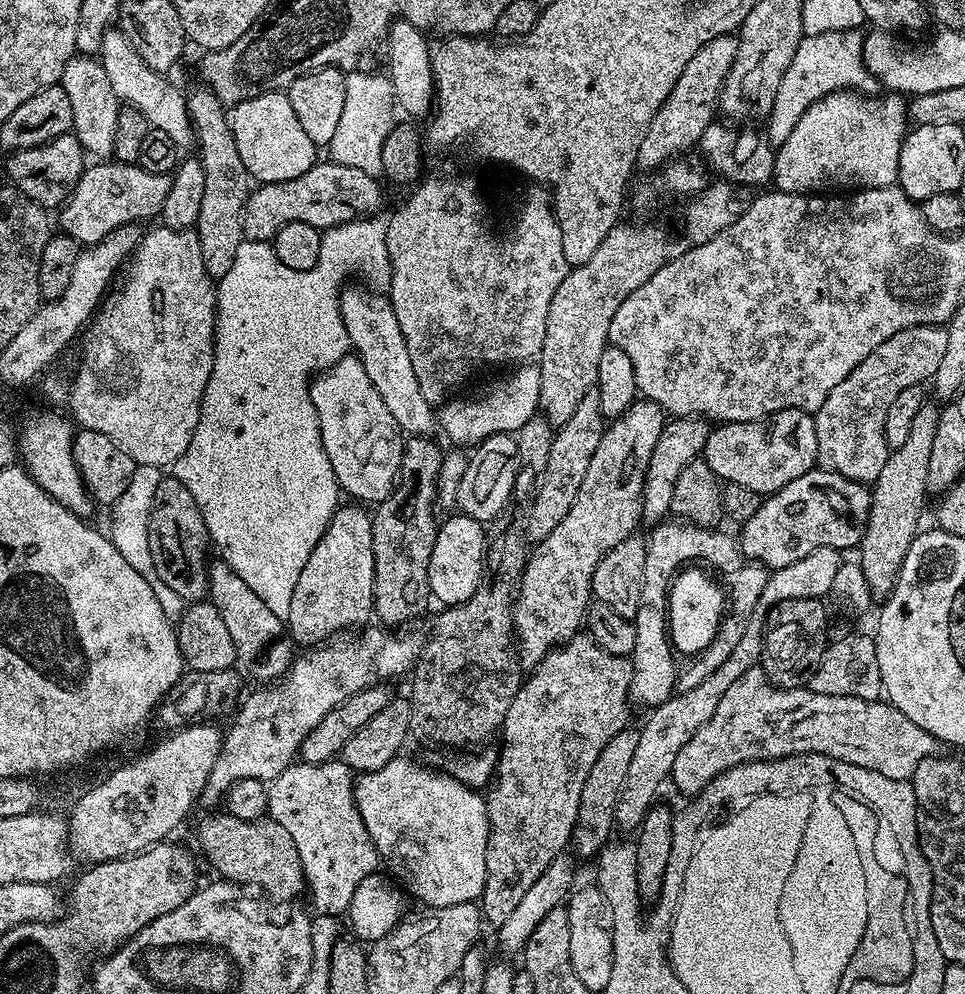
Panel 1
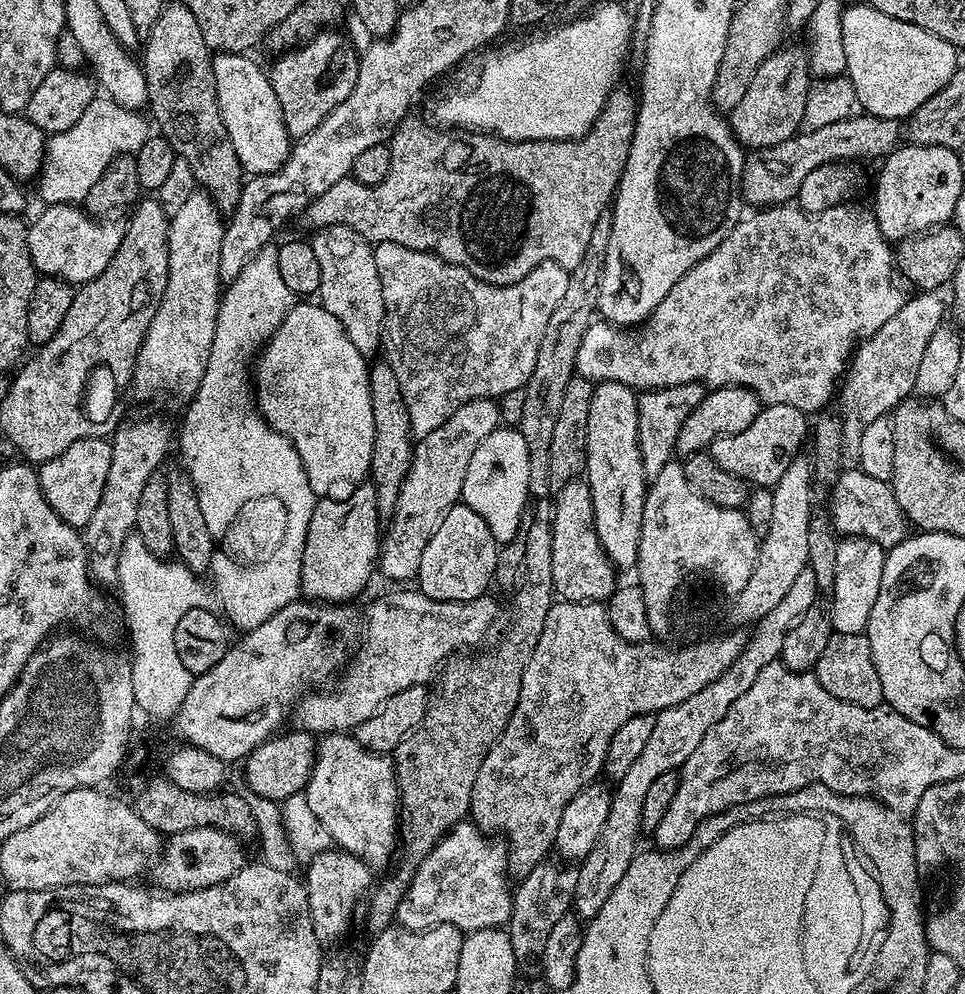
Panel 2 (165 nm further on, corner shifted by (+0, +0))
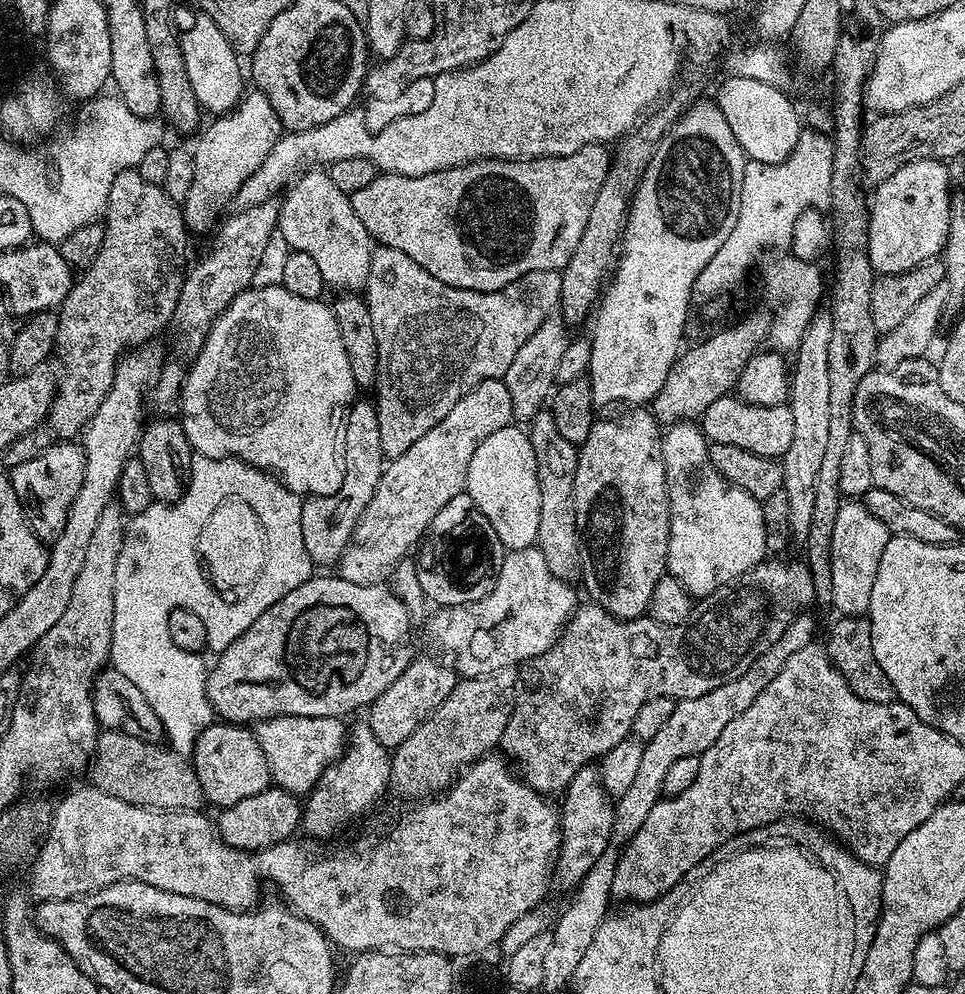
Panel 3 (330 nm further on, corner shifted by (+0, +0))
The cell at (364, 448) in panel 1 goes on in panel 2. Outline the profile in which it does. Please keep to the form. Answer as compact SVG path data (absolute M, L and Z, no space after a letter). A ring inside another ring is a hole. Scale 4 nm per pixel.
M296 302L293 303L291 310L286 314L286 318L278 326L278 330L269 338L268 343L264 345L262 351L259 353L258 359L254 364L254 403L261 416L268 423L268 427L278 430L286 438L290 438L290 442L296 450L298 450L298 456L302 458L302 466L306 470L306 478L308 479L308 485L310 490L314 490L314 494L317 498L322 500L345 500L350 498L350 494L354 494L354 490L360 487L369 479L372 470L372 455L374 454L374 409L370 407L370 386L368 385L368 369L370 367L369 361L360 353L358 346L354 346L354 342L350 342L350 338L346 338L346 330L342 330L342 322L338 322L338 318L334 318L334 314L330 314L326 309L318 302Z

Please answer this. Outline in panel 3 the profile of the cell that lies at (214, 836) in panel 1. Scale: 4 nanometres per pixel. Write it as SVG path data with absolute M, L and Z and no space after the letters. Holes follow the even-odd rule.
M101 731L91 772L96 779L93 780L95 787L114 798L122 798L122 802L143 808L158 808L166 812L199 812L206 804L196 766L189 757L178 754L171 746L132 737L122 731Z

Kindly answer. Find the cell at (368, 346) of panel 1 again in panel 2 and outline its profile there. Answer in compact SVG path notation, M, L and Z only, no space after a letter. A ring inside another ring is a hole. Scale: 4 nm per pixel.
M341 224L315 229L311 235L310 243L322 270L318 303L342 322L346 338L358 346L360 353L365 358L372 358L375 352L381 351L384 335L382 282L378 282L378 266L374 266L373 245L362 238L362 234L350 230L350 226Z

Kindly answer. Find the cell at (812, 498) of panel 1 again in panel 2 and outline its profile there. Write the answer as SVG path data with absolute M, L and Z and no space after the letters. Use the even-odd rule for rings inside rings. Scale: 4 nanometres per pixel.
M859 467L841 471L831 481L832 493L828 496L826 515L841 537L861 536L870 542L878 542L886 550L898 546L908 539L910 525L902 506L898 506L898 498L894 498L889 481L870 478L870 474L860 471Z

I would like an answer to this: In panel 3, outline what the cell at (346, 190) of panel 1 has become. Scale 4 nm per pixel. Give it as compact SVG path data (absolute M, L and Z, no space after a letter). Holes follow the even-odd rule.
M591 144L582 146L574 154L565 156L543 156L533 160L475 160L469 164L459 164L446 170L438 170L434 174L422 174L421 176L403 176L393 172L377 174L374 182L370 186L351 193L354 214L358 214L358 219L362 221L362 226L366 226L368 233L372 235L373 241L377 245L394 250L402 250L418 266L422 266L438 282L446 282L446 286L458 286L462 290L478 290L479 292L493 292L502 290L508 284L513 284L518 278L530 274L534 270L561 270L564 269L570 256L577 249L578 242L581 241L582 232L589 221L590 210L593 209L594 200L602 187L603 180L607 176L610 163L610 152L603 144Z

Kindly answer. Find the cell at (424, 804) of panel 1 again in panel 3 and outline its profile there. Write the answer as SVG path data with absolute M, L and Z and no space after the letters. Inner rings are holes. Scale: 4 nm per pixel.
M276 716L273 720L261 720L255 725L256 741L262 746L266 760L272 771L272 784L293 792L301 798L307 797L322 778L322 774L333 764L346 747L346 724L338 716Z

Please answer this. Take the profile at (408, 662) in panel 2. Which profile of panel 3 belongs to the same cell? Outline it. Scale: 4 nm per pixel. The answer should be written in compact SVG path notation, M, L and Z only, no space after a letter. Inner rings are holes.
M533 546L508 552L500 567L500 573L496 579L494 590L490 590L490 594L486 594L482 598L478 598L469 604L449 604L435 609L436 616L432 616L428 620L428 640L442 655L449 656L449 658L444 658L447 658L450 661L451 667L464 678L470 676L489 676L503 668L516 668L527 661L533 660L538 654L550 650L550 646L554 646L554 642L560 637L560 633L564 631L564 625L568 623L569 618L572 617L572 613L575 612L578 607L576 592L572 587L573 585L569 583L569 581L563 580L562 578L554 578L554 574L550 574L550 569L546 567L546 558L542 558L539 548Z

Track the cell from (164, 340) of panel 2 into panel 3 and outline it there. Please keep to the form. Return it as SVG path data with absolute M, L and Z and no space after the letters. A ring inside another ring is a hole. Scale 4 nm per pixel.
M259 90L245 91L232 111L217 115L213 120L216 121L195 137L196 148L191 149L194 182L190 185L190 194L186 194L182 201L182 207L184 224L192 234L211 233L217 227L224 203L227 200L229 203L242 182L246 182L246 178L250 178L250 174L254 174L254 170L258 170L258 166L266 162L266 154L274 150L282 135L280 119L278 114L274 114L274 106L270 106L270 98L266 98L266 94Z

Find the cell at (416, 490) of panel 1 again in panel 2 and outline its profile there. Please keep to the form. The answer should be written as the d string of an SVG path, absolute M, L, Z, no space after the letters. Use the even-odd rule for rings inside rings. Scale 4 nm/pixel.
M386 362L373 363L368 369L370 407L374 409L374 454L370 483L376 490L376 501L381 517L391 517L402 490L402 482L412 465L414 437L410 426L410 414L406 410L406 398L402 398L402 386L394 370Z

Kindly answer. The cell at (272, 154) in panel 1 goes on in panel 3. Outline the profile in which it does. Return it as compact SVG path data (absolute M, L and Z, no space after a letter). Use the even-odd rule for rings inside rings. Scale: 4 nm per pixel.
M197 15L196 24L179 33L182 62L186 62L186 76L194 89L194 98L198 98L205 113L223 114L232 111L246 91L246 72L240 69L241 57L232 43L218 30L218 26L209 16Z

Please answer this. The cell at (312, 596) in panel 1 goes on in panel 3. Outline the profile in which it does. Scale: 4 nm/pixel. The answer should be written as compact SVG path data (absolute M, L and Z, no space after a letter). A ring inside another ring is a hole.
M357 399L348 410L346 418L346 474L342 486L329 496L310 496L302 503L302 542L306 542L306 554L310 554L313 565L335 565L346 550L378 482L386 467L382 450L382 434L378 430L378 414L371 399Z

